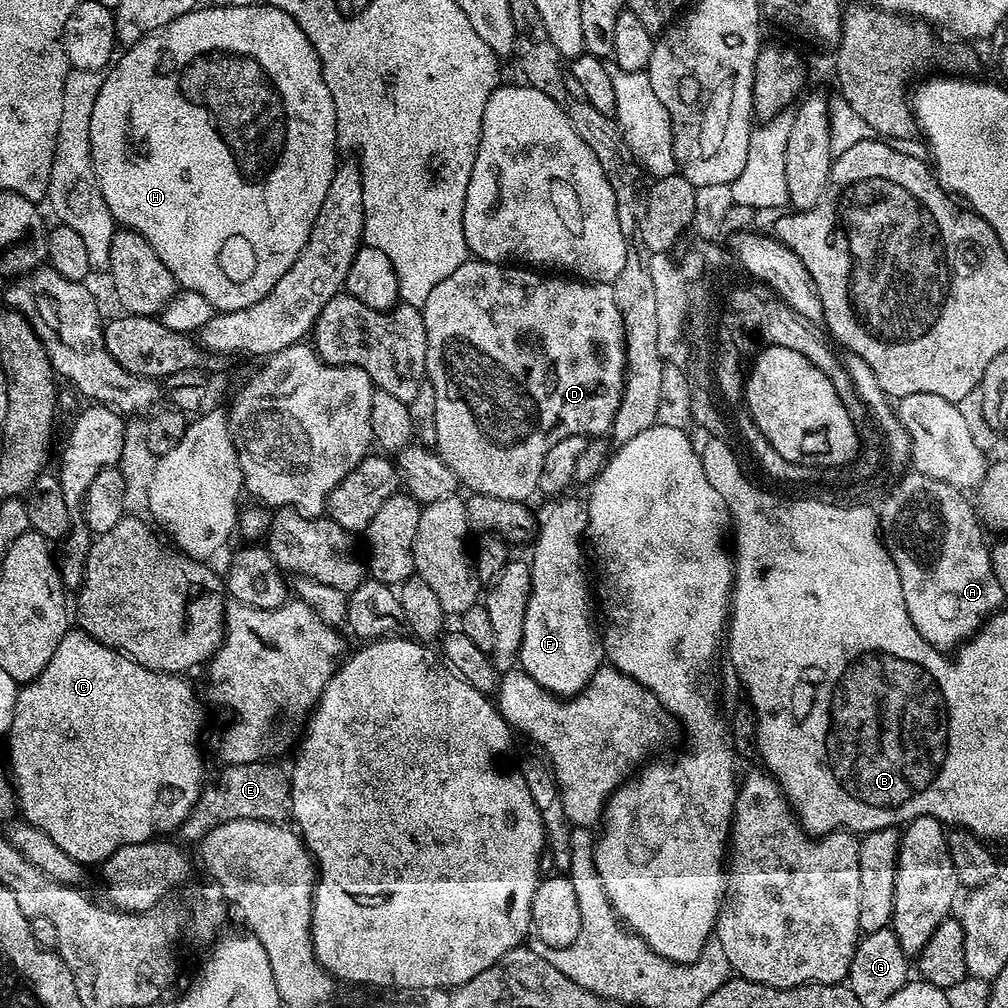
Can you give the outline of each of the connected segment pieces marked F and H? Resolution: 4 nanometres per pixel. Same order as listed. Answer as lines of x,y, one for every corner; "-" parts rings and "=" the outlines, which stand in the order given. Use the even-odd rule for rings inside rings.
561,499
538,528
536,549
532,552
532,593
524,611
524,635
520,638
518,664
534,682
553,694
568,694
579,689
598,667
596,636
592,633
592,620
588,617
588,584
584,581
584,568
580,565
580,539
583,541
588,527
588,515
583,503
=
244,4
241,8
203,8
203,6
200,6
193,11
187,12
185,16
178,17
177,20
171,20
164,28
159,28
155,34
145,35
135,41
129,48
132,49
120,61
117,62
116,60
111,65
110,71
112,70
112,73
109,71
105,75
104,85
97,96
97,101
94,102
93,113
90,114
90,146
92,147
93,168
100,181
101,192
105,196
106,206
111,212
112,219
120,224
121,222
124,223
121,225
125,229
134,231
142,238
146,238
148,245
156,251
158,258
162,258
164,265
171,270
173,276
185,289
204,292
206,288
204,284
264,284
263,286
276,284
278,278
282,278
282,274
286,274
288,267
296,262
298,254
307,246
308,235
322,210
322,202
330,190
332,175
335,174
338,163
338,157
336,157
336,140
338,141
336,107
332,101
332,92
329,90
326,81
324,81
324,69
320,58
317,56
312,43
308,40
304,29
295,24
287,16
283,8
273,8
271,6
259,8
256,4

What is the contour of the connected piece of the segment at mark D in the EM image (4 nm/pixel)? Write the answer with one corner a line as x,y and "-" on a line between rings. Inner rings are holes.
472,258
472,259
469,259
469,260
468,260
468,261
467,261
467,262
465,262
465,263
464,263
464,264
463,264
463,265
462,265
462,266
458,266
458,270
454,270
454,274
450,274
450,278
442,278
442,282
438,282
438,286
434,286
434,290
430,290
430,298
426,298
426,302
425,302
425,303
424,303
424,306
423,306
423,309
422,309
422,311
423,311
423,313
424,313
424,325
425,325
425,326
426,326
426,342
427,342
427,343
428,343
428,371
427,371
427,373
426,373
426,376
427,376
427,379
428,379
428,380
429,380
429,381
430,381
430,383
432,383
432,385
433,385
433,386
434,386
434,394
435,394
435,395
436,395
436,411
435,411
435,413
434,413
434,448
435,448
435,451
436,451
436,452
437,452
437,453
438,453
438,455
439,455
439,457
440,457
440,459
441,459
441,460
443,460
443,461
444,461
444,465
445,465
445,466
447,466
447,468
448,468
448,469
449,469
449,470
451,470
451,471
452,471
452,473
453,473
453,474
455,474
455,476
456,476
456,478
457,478
457,481
459,481
459,483
460,483
460,484
461,484
461,485
463,485
463,487
464,487
464,484
465,484
465,486
466,486
466,487
468,487
468,488
472,488
472,489
468,489
468,490
471,490
471,491
472,491
472,492
473,492
473,493
476,493
476,494
479,494
479,495
482,495
482,496
497,496
497,497
498,497
498,498
502,498
502,499
503,499
503,500
522,500
522,501
527,501
527,500
528,500
528,499
529,499
529,497
528,497
528,495
530,495
530,494
531,494
531,492
533,492
533,493
535,493
535,492
536,492
536,491
537,491
537,486
536,486
536,483
537,483
537,482
538,482
538,478
539,478
539,477
540,477
540,471
541,471
541,470
542,470
542,466
543,466
543,465
544,465
544,459
545,459
545,458
546,458
546,454
547,454
547,453
548,453
548,451
549,451
549,450
550,450
550,446
554,446
554,442
558,442
558,441
559,441
559,440
561,440
561,439
562,439
562,438
570,438
570,437
571,437
571,436
583,436
583,437
585,437
585,438
593,438
593,437
603,437
603,436
604,436
604,435
605,435
605,433
607,433
607,432
608,432
608,431
609,431
609,429
611,429
611,426
612,426
612,420
613,420
613,419
614,419
614,418
615,418
615,414
616,414
616,412
617,412
617,411
618,411
618,410
619,410
619,409
620,409
620,400
621,400
621,399
622,399
622,398
623,398
623,394
624,394
624,386
625,386
625,377
626,377
626,365
625,365
625,313
626,313
626,312
625,312
625,309
624,309
624,308
622,308
622,307
621,307
621,303
620,303
620,301
619,301
619,299
618,299
618,293
617,293
617,291
616,291
616,289
615,289
615,287
613,287
613,285
612,285
612,284
611,284
611,283
597,283
597,282
585,282
585,281
584,281
584,280
583,280
583,279
580,279
580,278
573,278
573,279
574,279
574,280
559,280
559,278
558,278
558,277
556,277
556,276
539,276
539,274
538,274
538,273
536,273
536,272
527,272
527,270
526,270
526,269
524,269
524,268
527,268
527,267
524,267
524,266
516,266
516,267
520,267
520,268
504,268
504,267
508,267
508,266
501,266
501,265
500,265
500,264
499,264
499,263
496,263
496,262
485,262
485,261
483,261
483,260
481,260
481,259
479,259
479,258

